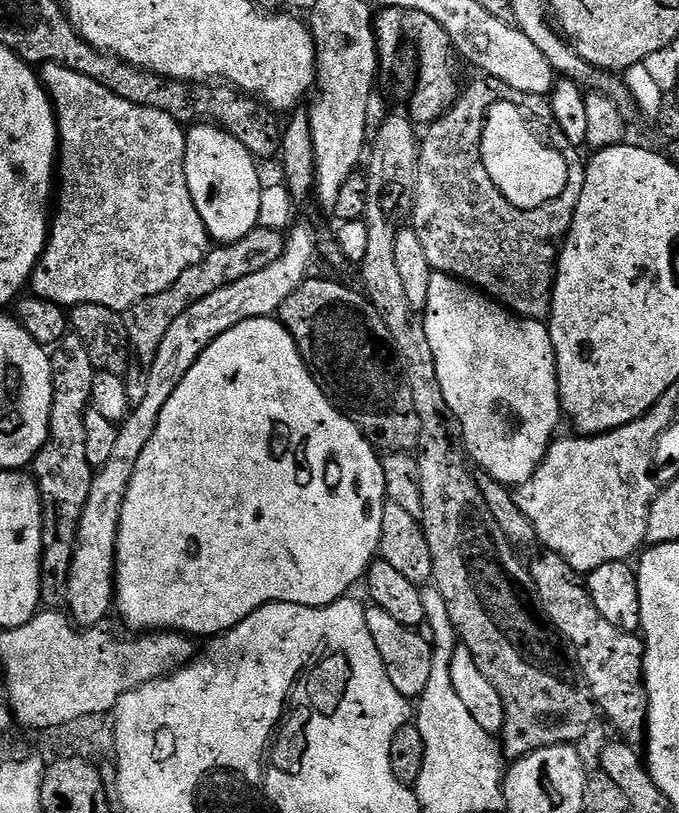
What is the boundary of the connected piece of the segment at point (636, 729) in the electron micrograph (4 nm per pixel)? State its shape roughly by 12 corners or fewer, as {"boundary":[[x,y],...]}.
{"boundary":[[556,552],[530,565],[544,612],[623,743],[646,740],[644,641]]}

